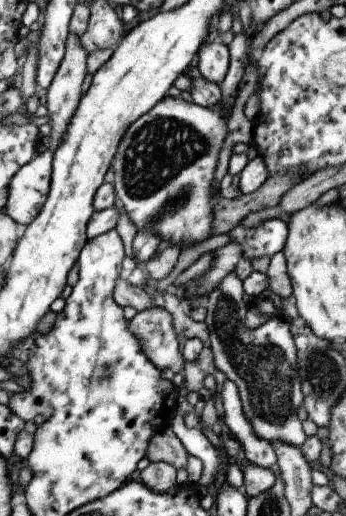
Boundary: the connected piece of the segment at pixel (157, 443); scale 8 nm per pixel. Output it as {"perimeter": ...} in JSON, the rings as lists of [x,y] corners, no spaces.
{"perimeter":[[[169,426],[161,427],[149,440],[144,456],[150,462],[166,462],[178,470],[185,467],[188,452]]]}

